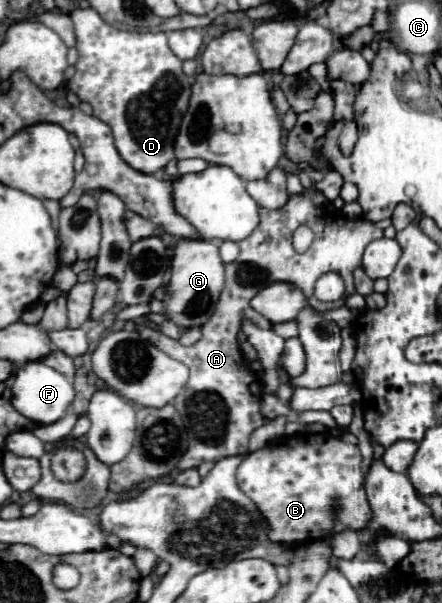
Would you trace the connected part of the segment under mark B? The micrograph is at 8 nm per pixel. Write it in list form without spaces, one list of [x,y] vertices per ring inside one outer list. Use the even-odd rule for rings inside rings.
[[[324,432],[324,434],[294,434],[280,440],[270,442],[268,446],[252,452],[240,466],[238,466],[238,486],[240,490],[256,504],[262,516],[268,522],[268,538],[282,546],[306,544],[320,540],[324,534],[337,534],[346,528],[362,530],[370,520],[372,511],[368,504],[364,483],[365,478],[360,472],[362,457],[358,446],[346,444],[344,440]],[[338,504],[341,511],[332,515],[332,505]]]

